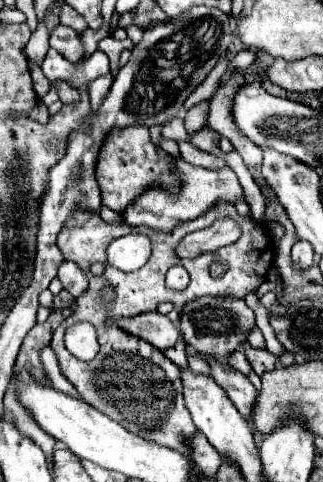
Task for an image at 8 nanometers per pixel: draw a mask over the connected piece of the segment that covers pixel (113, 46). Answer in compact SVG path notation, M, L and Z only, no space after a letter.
M108 36L98 43L98 49L104 52L109 58L110 71L113 74L114 78L120 69L120 53L123 49L132 50L134 47L134 43L128 37L125 40L121 41L114 39L112 36Z

